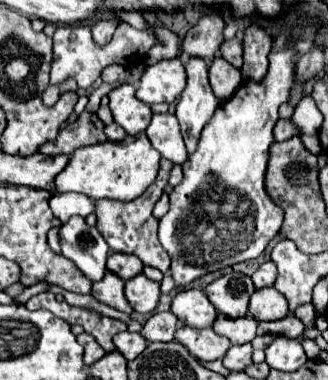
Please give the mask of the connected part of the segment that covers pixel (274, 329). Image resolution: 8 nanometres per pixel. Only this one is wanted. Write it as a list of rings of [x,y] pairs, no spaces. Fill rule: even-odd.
[[[288,313],[284,319],[278,319],[278,321],[264,321],[264,323],[258,323],[258,333],[272,333],[272,335],[284,335],[284,337],[290,337],[290,339],[298,339],[304,331],[304,323],[294,315],[294,313]]]

